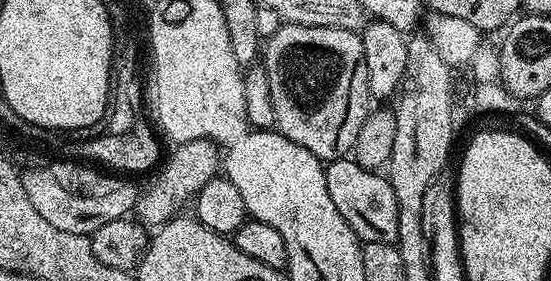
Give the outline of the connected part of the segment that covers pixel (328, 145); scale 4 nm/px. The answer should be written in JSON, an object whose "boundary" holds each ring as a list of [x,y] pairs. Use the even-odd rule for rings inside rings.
{"boundary":[[[283,23],[282,28],[265,41],[264,63],[268,70],[268,86],[272,86],[277,131],[292,142],[304,146],[304,150],[312,150],[312,154],[316,154],[323,162],[343,159],[353,149],[360,134],[360,126],[364,126],[364,118],[372,110],[368,66],[364,62],[361,35],[324,26]]]}

